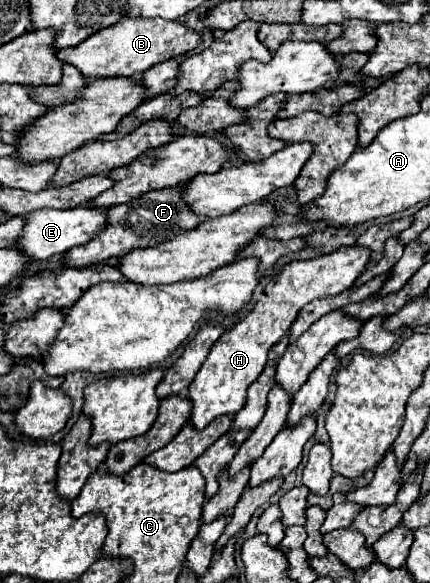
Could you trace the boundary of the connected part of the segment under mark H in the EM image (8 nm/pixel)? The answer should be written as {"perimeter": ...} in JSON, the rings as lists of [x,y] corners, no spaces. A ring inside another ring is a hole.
{"perimeter":[[[350,247],[338,249],[334,253],[308,259],[308,261],[292,261],[282,273],[266,285],[262,297],[254,305],[254,309],[228,329],[214,345],[194,381],[188,387],[188,399],[192,403],[190,425],[202,431],[210,421],[220,415],[236,415],[246,403],[246,389],[258,379],[266,365],[268,351],[274,343],[278,343],[290,329],[298,311],[314,299],[334,297],[342,291],[350,289],[356,277],[364,271],[370,257],[370,249],[366,247]]]}

